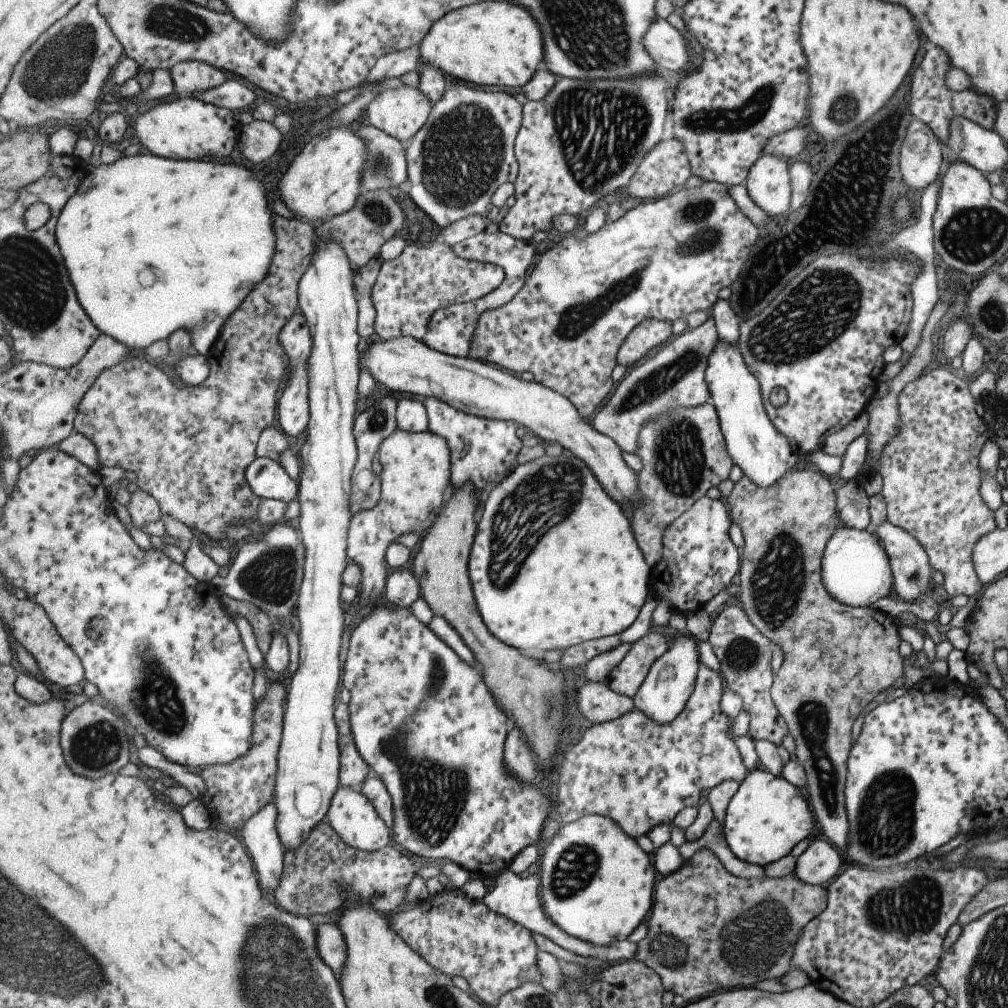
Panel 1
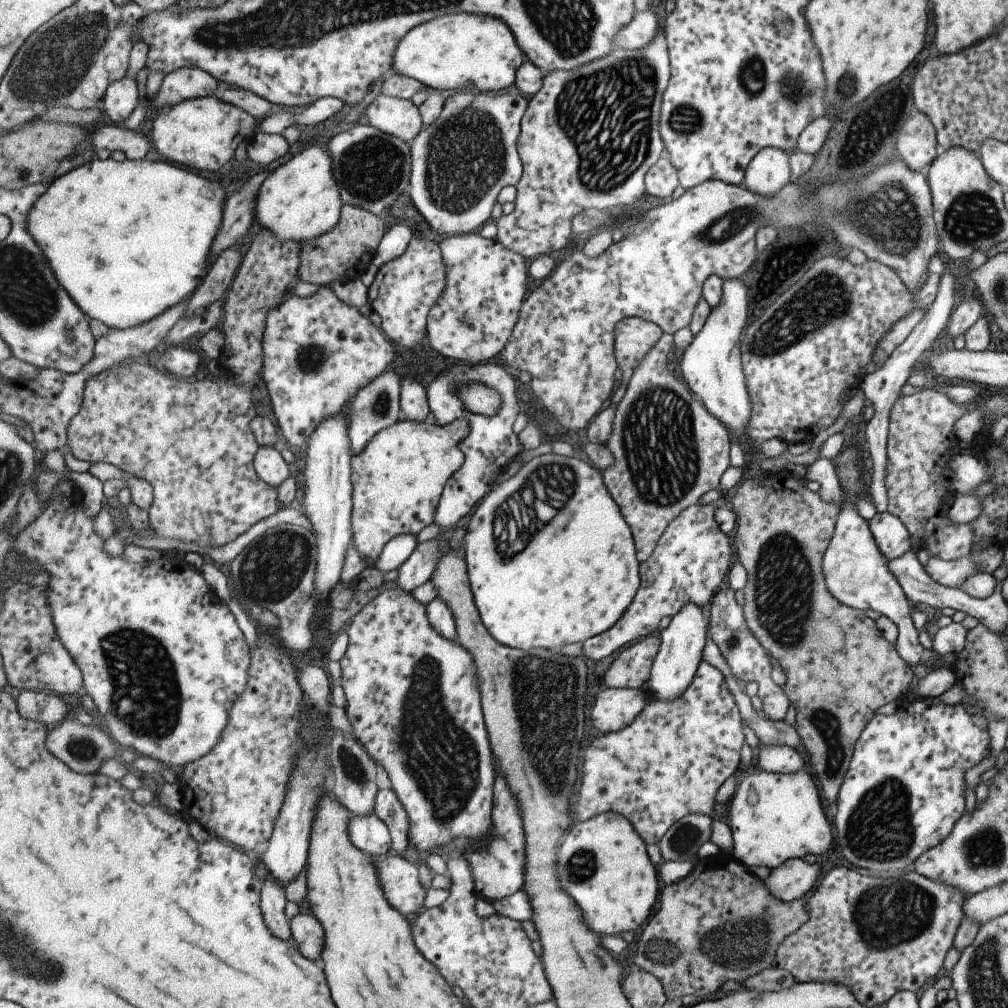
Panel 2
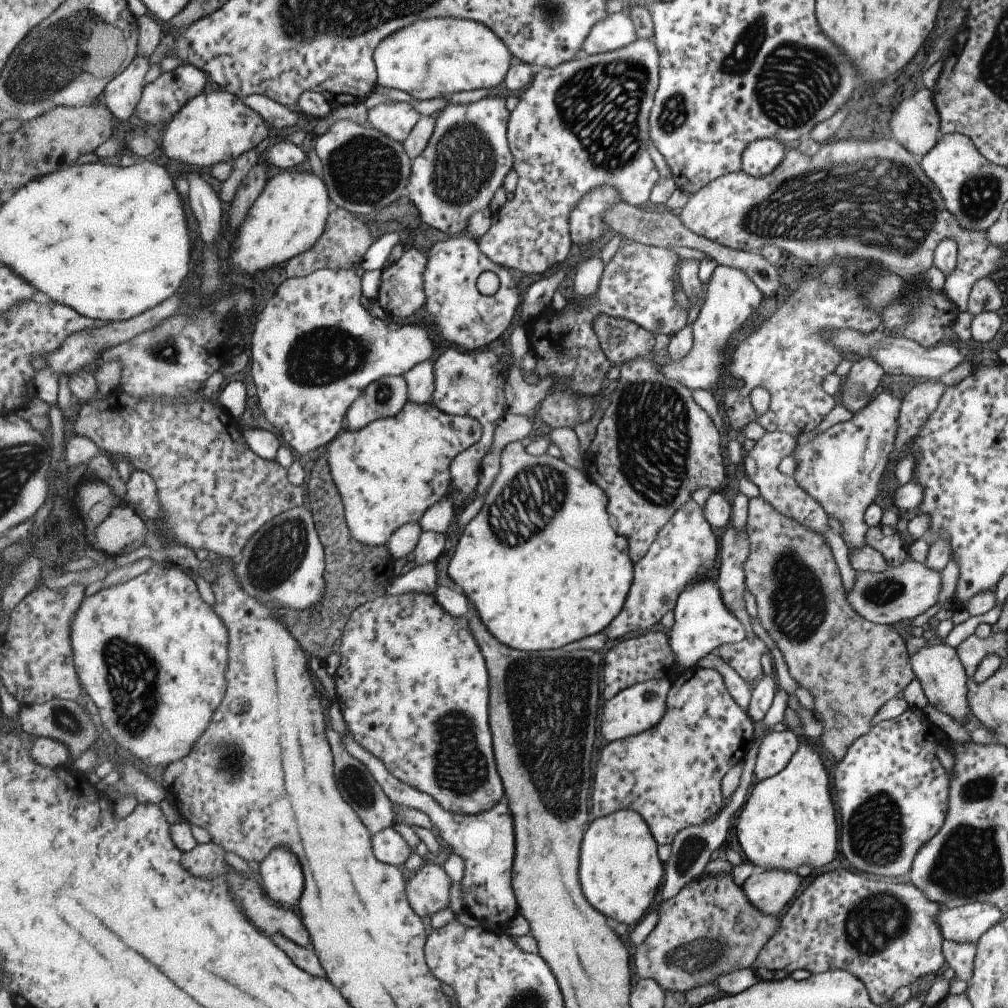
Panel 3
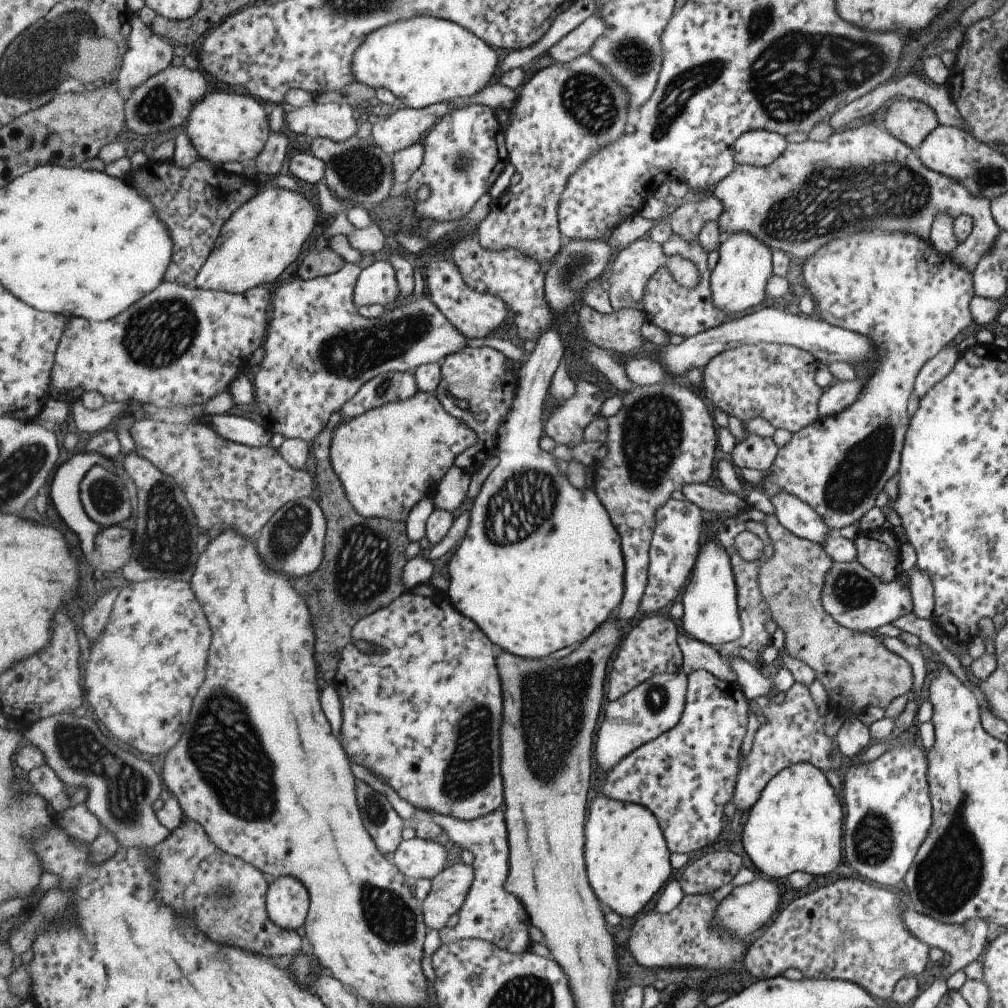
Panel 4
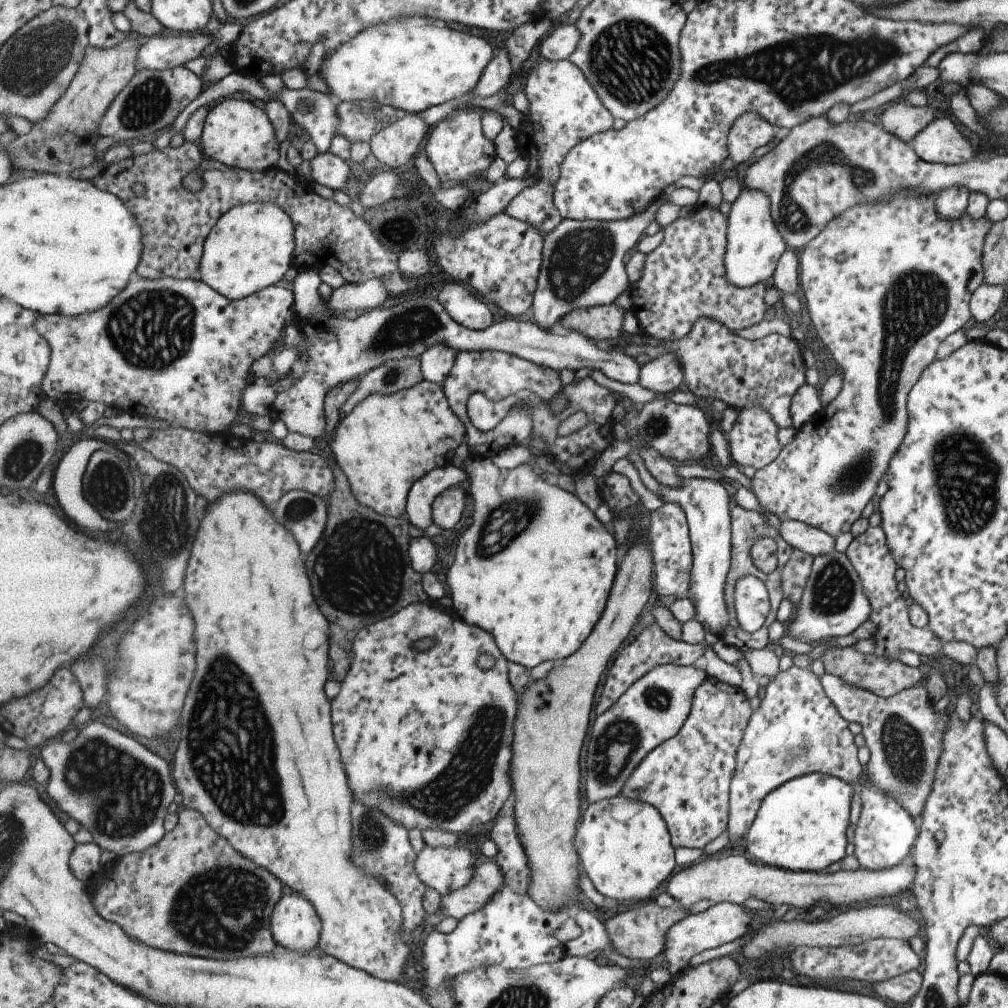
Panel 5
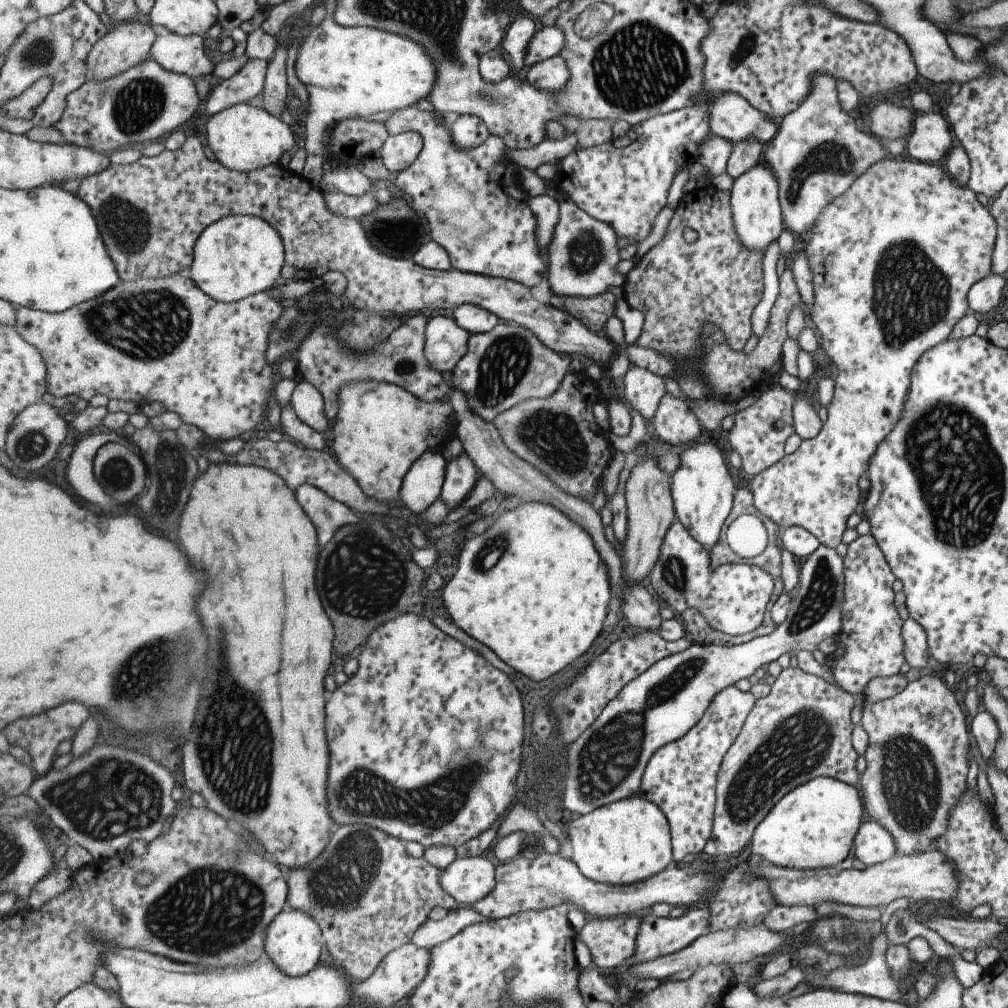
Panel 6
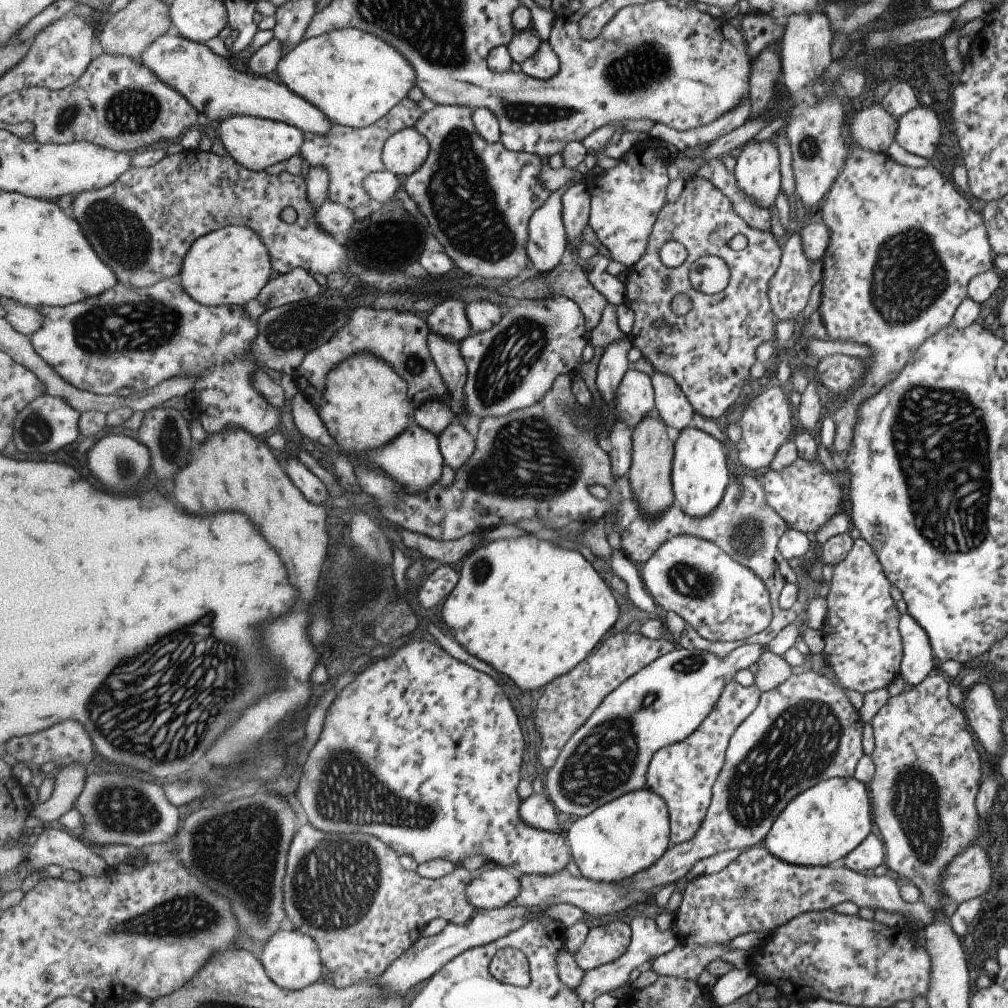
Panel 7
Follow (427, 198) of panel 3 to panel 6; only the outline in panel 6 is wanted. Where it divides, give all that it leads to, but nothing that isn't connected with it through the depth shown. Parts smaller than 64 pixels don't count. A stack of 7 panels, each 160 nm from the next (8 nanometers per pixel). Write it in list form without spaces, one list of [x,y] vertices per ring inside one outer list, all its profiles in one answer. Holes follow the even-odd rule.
[[[459,115],[449,128],[455,144],[467,150],[482,146],[491,135],[489,126],[477,116]]]

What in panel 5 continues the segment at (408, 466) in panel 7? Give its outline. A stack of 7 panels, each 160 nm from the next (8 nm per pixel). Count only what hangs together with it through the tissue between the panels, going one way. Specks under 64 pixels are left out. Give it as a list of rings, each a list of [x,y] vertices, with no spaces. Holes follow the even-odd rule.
[[[455,464],[434,468],[416,480],[407,503],[407,518],[411,524],[422,532],[429,528],[434,524],[434,500],[439,494],[455,485],[467,485],[469,480],[470,475]]]

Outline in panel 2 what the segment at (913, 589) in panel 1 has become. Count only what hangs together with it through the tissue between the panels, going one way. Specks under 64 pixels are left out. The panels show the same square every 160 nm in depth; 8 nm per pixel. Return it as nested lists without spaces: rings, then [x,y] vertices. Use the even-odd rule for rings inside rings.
[[[875,513],[867,524],[885,559],[894,559],[907,552],[907,549],[915,549],[907,529],[892,514]]]

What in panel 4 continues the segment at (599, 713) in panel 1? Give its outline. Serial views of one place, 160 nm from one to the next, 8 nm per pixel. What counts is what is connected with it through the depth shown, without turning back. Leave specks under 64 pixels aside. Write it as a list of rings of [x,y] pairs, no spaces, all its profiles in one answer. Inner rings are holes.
[[[683,670],[679,673],[653,675],[625,696],[609,702],[603,712],[601,730],[597,732],[594,752],[596,762],[604,774],[615,769],[633,751],[651,743],[680,723],[688,703],[688,675]]]

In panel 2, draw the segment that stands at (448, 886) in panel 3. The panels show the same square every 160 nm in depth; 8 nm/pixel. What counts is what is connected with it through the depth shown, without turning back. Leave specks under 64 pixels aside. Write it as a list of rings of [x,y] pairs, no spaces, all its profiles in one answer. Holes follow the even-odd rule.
[[[393,852],[374,859],[390,903],[410,919],[421,913],[427,889],[419,880],[419,868]]]

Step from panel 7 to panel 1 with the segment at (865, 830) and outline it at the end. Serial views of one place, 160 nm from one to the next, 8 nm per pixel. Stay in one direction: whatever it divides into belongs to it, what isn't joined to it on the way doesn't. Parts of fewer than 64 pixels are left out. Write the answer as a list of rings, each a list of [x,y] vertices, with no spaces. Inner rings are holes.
[[[751,768],[729,799],[722,829],[736,859],[764,867],[789,855],[797,842],[811,834],[814,823],[804,789],[797,790],[781,775]]]

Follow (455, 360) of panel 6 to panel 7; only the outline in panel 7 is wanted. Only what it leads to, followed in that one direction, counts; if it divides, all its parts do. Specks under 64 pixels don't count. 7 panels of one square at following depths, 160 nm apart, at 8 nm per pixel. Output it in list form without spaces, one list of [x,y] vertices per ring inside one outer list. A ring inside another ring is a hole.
[[[455,297],[441,301],[426,315],[431,331],[463,344],[465,338],[473,333],[466,305],[463,299]]]

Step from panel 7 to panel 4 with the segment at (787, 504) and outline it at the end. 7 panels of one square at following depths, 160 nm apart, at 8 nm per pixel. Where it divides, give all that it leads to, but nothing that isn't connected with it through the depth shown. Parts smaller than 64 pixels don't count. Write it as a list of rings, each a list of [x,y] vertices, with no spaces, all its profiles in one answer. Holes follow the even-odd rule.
[[[867,229],[853,234],[830,240],[814,250],[802,262],[801,274],[805,281],[807,290],[810,292],[810,297],[815,304],[815,315],[819,316],[831,326],[845,329],[860,335],[863,335],[878,351],[878,357],[873,363],[873,368],[867,380],[862,382],[861,390],[858,392],[857,399],[855,399],[848,407],[841,409],[835,414],[818,417],[811,424],[806,424],[803,428],[792,433],[790,440],[777,449],[773,462],[768,466],[765,476],[759,483],[763,489],[763,494],[770,499],[777,495],[780,491],[786,492],[795,498],[801,500],[809,505],[809,508],[828,526],[834,529],[846,524],[852,524],[859,520],[862,514],[865,514],[875,502],[875,497],[881,492],[885,482],[895,476],[900,465],[900,452],[904,443],[904,434],[908,427],[908,420],[910,419],[910,410],[912,406],[913,387],[915,377],[923,366],[932,356],[935,356],[943,347],[960,341],[960,332],[965,330],[972,321],[970,310],[968,307],[969,301],[972,299],[973,285],[972,272],[968,271],[962,265],[957,265],[948,254],[939,252],[933,248],[930,242],[923,240],[921,237],[914,235],[914,232],[905,231],[882,231],[881,229]]]

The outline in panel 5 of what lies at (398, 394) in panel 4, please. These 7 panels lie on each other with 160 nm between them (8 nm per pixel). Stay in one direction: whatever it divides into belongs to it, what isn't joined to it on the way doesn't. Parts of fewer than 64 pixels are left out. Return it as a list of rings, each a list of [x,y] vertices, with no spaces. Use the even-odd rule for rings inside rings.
[[[405,357],[390,360],[370,370],[361,381],[359,388],[342,406],[341,414],[348,415],[369,395],[379,393],[392,395],[403,389],[416,387],[425,380],[422,371],[422,360],[419,357]]]

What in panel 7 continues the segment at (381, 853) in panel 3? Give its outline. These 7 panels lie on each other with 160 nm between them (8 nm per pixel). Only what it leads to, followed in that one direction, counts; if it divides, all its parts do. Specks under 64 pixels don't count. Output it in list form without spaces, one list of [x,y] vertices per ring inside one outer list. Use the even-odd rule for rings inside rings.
[[[497,865],[492,870],[481,872],[477,878],[471,881],[471,884],[468,886],[469,900],[476,908],[483,908],[486,910],[507,907],[521,894],[522,884],[520,883],[520,878],[521,876],[515,876],[511,870]]]

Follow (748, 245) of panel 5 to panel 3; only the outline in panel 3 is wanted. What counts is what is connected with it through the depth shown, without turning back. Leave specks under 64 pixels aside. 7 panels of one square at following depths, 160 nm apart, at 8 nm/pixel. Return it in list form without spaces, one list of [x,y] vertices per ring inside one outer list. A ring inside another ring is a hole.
[[[716,265],[709,277],[704,304],[700,309],[698,317],[692,324],[694,332],[694,347],[692,351],[682,361],[671,360],[669,363],[661,366],[661,372],[670,379],[688,386],[690,389],[703,388],[709,390],[709,386],[713,386],[713,384],[717,384],[717,382],[716,387],[719,388],[719,384],[721,384],[719,378],[723,380],[724,374],[721,364],[719,364],[721,358],[723,358],[723,346],[727,344],[729,336],[731,336],[731,334],[755,312],[755,308],[759,306],[759,302],[761,302],[761,294],[759,294],[759,291],[760,289],[756,287],[756,284],[750,279],[750,276],[743,272],[741,268],[731,267],[729,265]]]

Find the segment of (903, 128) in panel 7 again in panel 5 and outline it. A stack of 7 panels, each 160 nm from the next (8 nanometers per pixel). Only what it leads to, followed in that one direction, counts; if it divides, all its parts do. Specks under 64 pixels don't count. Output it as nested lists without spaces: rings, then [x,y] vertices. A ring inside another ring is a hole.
[[[949,118],[931,119],[912,138],[910,145],[917,158],[928,163],[960,165],[973,158],[971,144]]]

